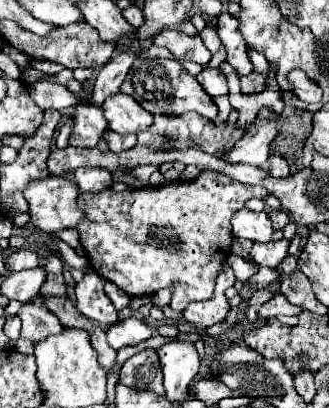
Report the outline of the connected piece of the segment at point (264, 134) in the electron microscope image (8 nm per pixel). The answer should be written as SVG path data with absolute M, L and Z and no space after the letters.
M268 106L260 108L258 118L246 126L244 136L234 144L234 148L224 156L224 160L234 164L260 166L270 156L270 144L278 136L280 116Z

